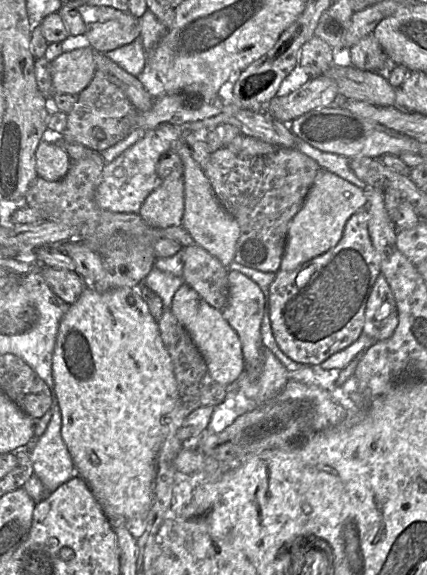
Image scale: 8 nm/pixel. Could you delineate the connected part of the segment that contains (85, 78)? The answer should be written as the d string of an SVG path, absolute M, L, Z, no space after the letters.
M70 35L61 42L63 53L50 62L55 95L65 93L77 96L94 76L95 51L79 40Z

